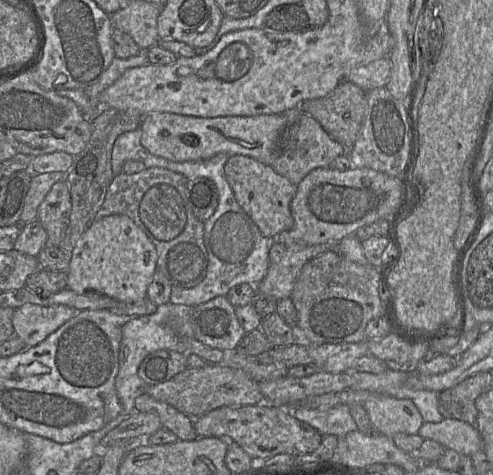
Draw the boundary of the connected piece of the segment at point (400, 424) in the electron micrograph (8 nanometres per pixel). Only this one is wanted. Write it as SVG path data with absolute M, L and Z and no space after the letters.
M371 393L363 403L374 431L392 438L397 433L417 434L423 418L410 399Z

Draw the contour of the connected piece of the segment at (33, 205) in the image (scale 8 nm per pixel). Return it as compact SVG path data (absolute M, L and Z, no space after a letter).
M62 172L32 175L25 205L20 216L20 224L27 224L37 219L39 205L55 183L65 180L65 175Z

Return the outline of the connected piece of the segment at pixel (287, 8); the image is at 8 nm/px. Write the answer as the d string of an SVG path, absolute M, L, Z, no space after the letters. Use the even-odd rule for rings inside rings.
M283 4L267 16L264 26L276 31L304 31L310 28L308 16L301 4Z

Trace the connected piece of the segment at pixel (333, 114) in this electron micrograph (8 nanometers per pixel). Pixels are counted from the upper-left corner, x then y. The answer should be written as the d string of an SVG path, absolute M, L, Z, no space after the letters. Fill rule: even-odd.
M349 80L341 81L325 97L306 100L300 105L302 113L311 115L324 130L346 149L351 149L359 138L367 109L367 92Z

